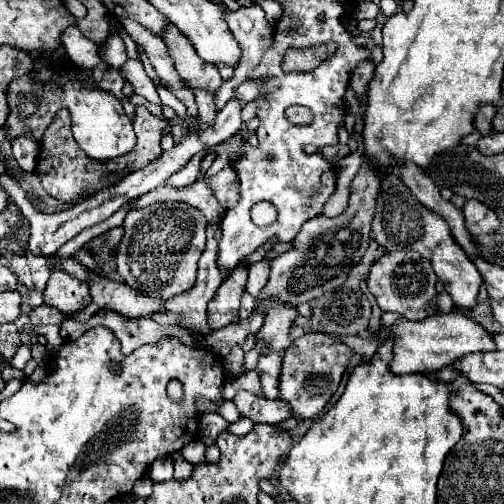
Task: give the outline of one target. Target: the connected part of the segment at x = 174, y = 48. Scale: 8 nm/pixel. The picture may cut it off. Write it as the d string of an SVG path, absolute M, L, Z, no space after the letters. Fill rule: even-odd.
M167 23L167 31L163 31L163 41L167 45L169 55L173 57L175 69L179 71L179 75L183 75L183 81L187 81L189 87L199 87L209 93L217 93L223 83L217 67L203 63L203 59L195 55L191 41L173 23Z

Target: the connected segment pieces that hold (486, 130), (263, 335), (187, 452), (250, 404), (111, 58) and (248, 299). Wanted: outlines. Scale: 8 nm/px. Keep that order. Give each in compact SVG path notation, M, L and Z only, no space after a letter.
M485 103L483 107L479 107L479 111L475 113L475 129L481 133L481 135L489 135L493 131L491 127L491 119L493 115L497 113L497 109L489 103Z
M269 305L267 309L267 317L265 323L261 327L261 331L257 333L257 339L267 341L269 347L267 351L285 351L291 345L291 337L289 337L289 329L293 325L293 319L297 317L297 311L289 305Z
M200 440L192 441L181 451L185 459L187 459L187 461L189 461L190 463L205 463L204 443L202 443Z
M239 391L233 399L237 401L237 409L241 417L249 417L253 423L267 423L275 425L287 417L291 417L291 409L285 401L271 401L271 399L261 399L249 391Z
M112 34L106 39L105 46L103 44L101 49L101 58L116 69L120 69L124 62L127 61L126 47L119 35Z
M245 291L243 293L243 299L241 299L241 307L239 307L239 317L241 319L247 319L255 309L255 299Z

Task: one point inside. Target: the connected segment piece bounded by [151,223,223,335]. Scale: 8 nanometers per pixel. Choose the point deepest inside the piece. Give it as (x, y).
(188, 309)

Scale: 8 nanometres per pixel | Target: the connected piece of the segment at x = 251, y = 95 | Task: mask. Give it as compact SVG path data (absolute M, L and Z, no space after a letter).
M245 81L245 83L241 83L237 89L235 89L235 99L241 99L241 103L243 105L247 105L251 99L255 99L257 95L259 95L259 91L261 91L261 87L259 87L259 83L249 83L249 81Z

